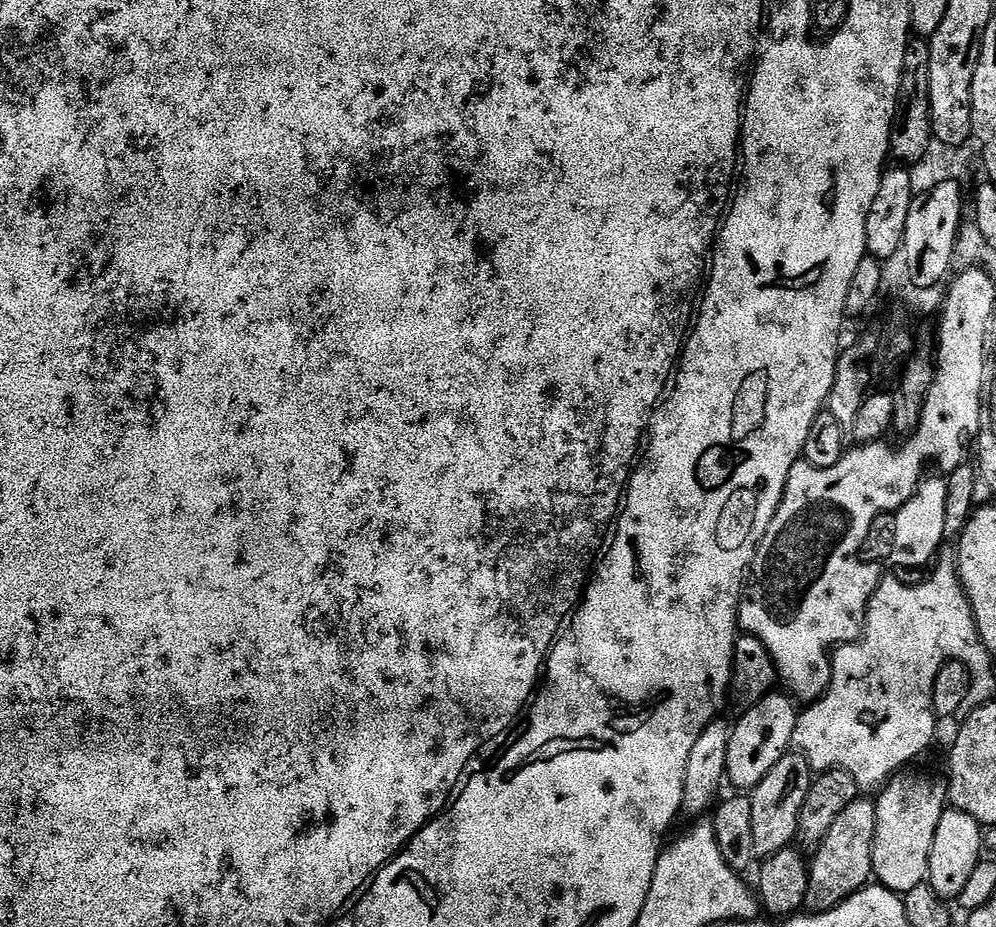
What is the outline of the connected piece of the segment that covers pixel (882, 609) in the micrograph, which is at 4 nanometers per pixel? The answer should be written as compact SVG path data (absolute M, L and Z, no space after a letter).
M941 551L935 568L936 573L921 584L881 579L868 601L868 617L860 639L839 645L831 653L832 681L819 700L809 703L805 707L808 709L799 713L792 739L795 751L808 759L813 773L841 768L852 775L860 789L879 789L931 746L938 723L932 709L932 687L938 670L948 660L972 662L980 644L976 619L956 571L956 552Z

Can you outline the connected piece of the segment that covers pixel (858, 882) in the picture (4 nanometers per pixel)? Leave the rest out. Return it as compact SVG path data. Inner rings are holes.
M857 798L838 814L834 826L830 826L830 834L820 844L820 857L810 864L810 876L813 881L824 879L824 892L828 895L827 903L834 905L851 896L857 888L865 887L872 876L872 843L876 833L876 801L869 798Z

